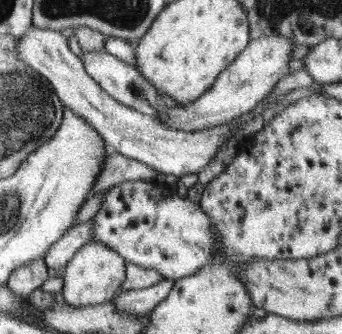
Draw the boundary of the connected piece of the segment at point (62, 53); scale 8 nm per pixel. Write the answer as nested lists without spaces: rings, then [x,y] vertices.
[[[32,26],[24,37],[17,38],[18,55],[22,62],[33,67],[38,74],[45,75],[54,85],[54,90],[61,96],[62,104],[74,114],[81,115],[105,139],[106,146],[113,152],[134,158],[154,169],[173,174],[179,178],[185,174],[196,174],[210,164],[218,150],[229,146],[232,134],[238,127],[224,123],[196,132],[172,130],[158,119],[142,114],[142,111],[119,103],[109,95],[101,85],[85,70],[81,58],[68,47],[66,35],[52,29]]]

